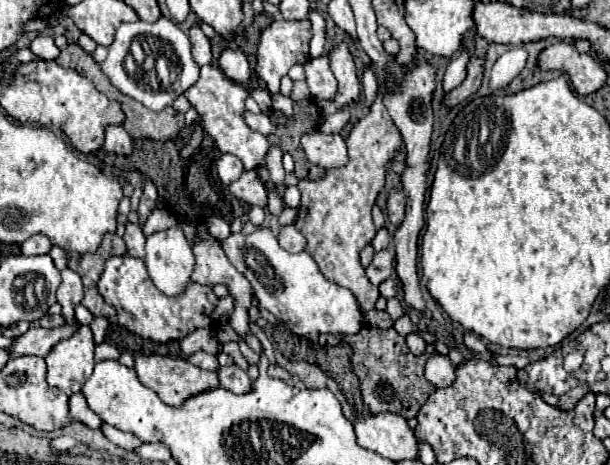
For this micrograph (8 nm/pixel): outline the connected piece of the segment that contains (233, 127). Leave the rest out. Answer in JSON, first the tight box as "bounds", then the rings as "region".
{"bounds":[184,64,282,215],"region":[[[209,64],[200,68],[198,81],[184,95],[192,103],[192,107],[198,111],[204,131],[216,141],[216,145],[222,153],[236,155],[244,163],[244,169],[258,167],[260,179],[266,183],[266,189],[270,193],[268,211],[272,215],[280,215],[282,213],[282,199],[278,197],[278,193],[274,189],[274,183],[270,181],[268,169],[266,169],[266,163],[264,163],[264,155],[266,155],[270,143],[262,133],[250,129],[244,121],[244,99],[246,99],[248,91],[240,83],[234,83],[234,81],[226,79],[226,75],[220,71],[218,66]]]}

